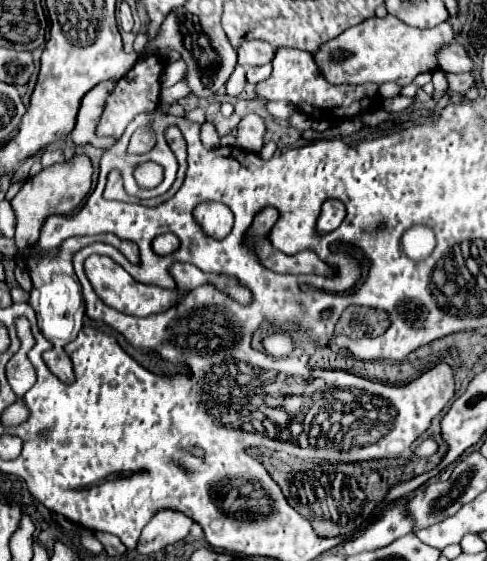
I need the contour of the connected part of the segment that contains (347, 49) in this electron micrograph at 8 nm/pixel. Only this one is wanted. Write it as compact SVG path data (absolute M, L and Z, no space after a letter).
M383 17L383 19L369 19L361 25L349 27L345 33L337 35L333 41L327 41L313 53L313 59L325 79L329 83L341 85L363 85L363 83L397 83L401 87L413 83L413 79L423 71L437 69L435 51L443 45L453 41L453 29L445 21L433 29L417 29L401 23L397 17Z

